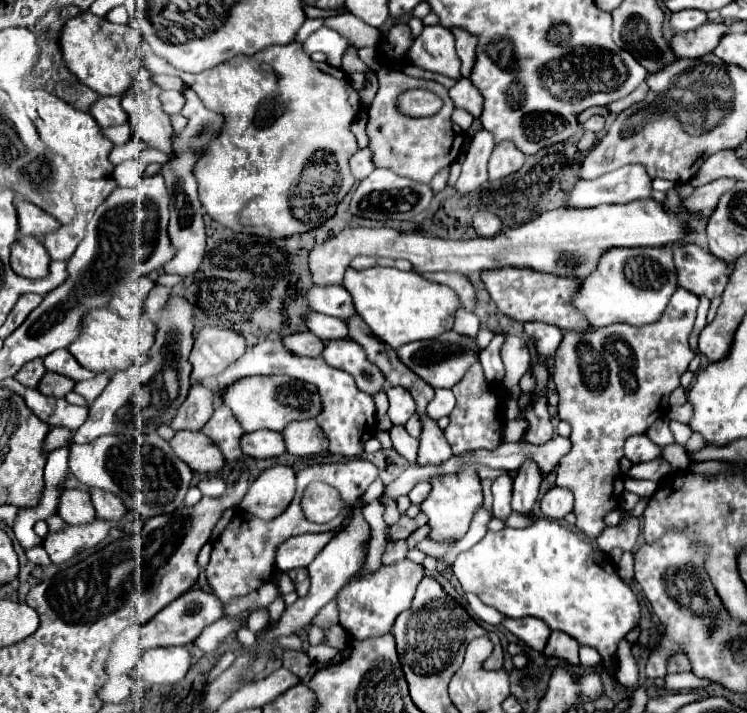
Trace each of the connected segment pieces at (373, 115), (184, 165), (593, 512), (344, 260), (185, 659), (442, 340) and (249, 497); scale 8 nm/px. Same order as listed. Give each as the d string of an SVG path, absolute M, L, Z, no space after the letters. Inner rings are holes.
M379 70L379 90L369 106L369 122L367 122L367 136L369 136L369 150L375 168L389 168L395 174L403 178L411 178L421 184L429 184L433 176L445 168L447 164L455 162L461 154L461 148L465 144L465 132L451 122L453 102L447 94L447 88L433 80L419 80L411 78L403 72L395 70ZM405 76L405 78L403 78ZM409 88L425 88L435 92L443 100L443 108L435 116L427 118L409 118L395 110L395 100L401 92Z
M191 88L183 90L185 96L185 106L181 110L183 116L187 116L189 124L183 132L179 132L175 136L175 156L161 168L165 182L167 182L167 190L169 190L169 210L171 210L171 220L169 220L169 238L171 238L171 246L175 248L175 256L163 266L165 274L177 274L177 276L193 276L197 274L197 270L201 268L203 256L205 256L205 224L203 224L203 206L197 198L197 182L193 178L193 162L197 160L201 148L217 136L223 120L219 114L213 114L211 110L207 110L203 106L203 102L197 98L197 94Z
M695 244L675 246L673 258L677 268L677 284L681 287L671 296L663 316L657 322L639 328L617 322L591 332L565 332L553 360L553 380L559 392L559 418L571 424L569 440L573 444L571 452L565 454L559 462L557 486L569 488L575 494L573 514L577 516L577 528L589 538L595 538L607 526L605 516L617 510L623 498L623 474L619 470L619 460L623 456L625 438L629 438L629 434L647 432L661 414L666 416L670 394L679 386L681 374L695 358L695 352L691 352L687 342L695 324L695 310L699 305L699 298L695 294L705 294L707 298L721 296L731 274L731 266L725 266L725 262L713 258L709 250Z
M655 200L649 202L631 202L631 204L613 204L613 206L597 206L597 208L557 208L541 214L533 222L525 222L517 228L507 228L493 238L471 238L471 240L443 240L435 236L423 236L415 232L397 232L393 228L347 228L337 236L329 238L323 244L317 244L309 252L309 268L313 282L319 286L341 284L343 272L355 256L387 256L387 258L405 258L413 264L415 272L461 272L473 274L485 268L503 268L503 266L525 266L533 270L553 272L569 278L583 278L593 270L601 252L611 246L669 246L681 240L683 220L677 216L669 216L663 212L663 206Z
M157 646L145 650L137 662L147 684L175 684L179 682L191 666L191 658L185 646Z
M453 330L441 334L433 340L409 342L397 350L397 356L411 372L415 372L419 378L423 378L433 388L453 388L463 378L465 370L477 362L475 340L459 336Z
M271 466L263 470L249 486L241 508L259 518L275 518L289 506L295 494L295 472L291 466Z

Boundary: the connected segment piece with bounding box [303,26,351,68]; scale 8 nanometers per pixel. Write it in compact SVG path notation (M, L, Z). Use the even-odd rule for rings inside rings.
M322 26L316 30L305 42L303 42L303 50L307 54L311 52L323 52L327 56L327 64L339 68L341 66L341 56L347 50L347 46L351 46L343 36L326 26Z

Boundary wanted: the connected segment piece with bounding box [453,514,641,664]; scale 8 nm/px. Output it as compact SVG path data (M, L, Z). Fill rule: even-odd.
M527 514L527 518L531 518L531 526L487 532L487 536L483 536L483 540L477 542L471 550L461 552L453 564L453 572L459 584L465 592L475 592L481 602L497 608L509 618L535 616L545 620L551 630L567 632L569 636L577 638L579 644L597 648L605 664L611 664L617 644L641 622L641 608L635 592L619 578L611 558L601 550L593 550L591 544L555 520L537 518L533 514Z

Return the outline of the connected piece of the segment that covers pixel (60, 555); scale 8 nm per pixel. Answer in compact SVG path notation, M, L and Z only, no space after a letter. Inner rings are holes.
M95 518L93 522L87 524L65 524L59 532L49 532L43 540L43 548L47 550L49 558L53 564L61 564L75 556L79 550L91 548L99 544L111 528L109 520Z

